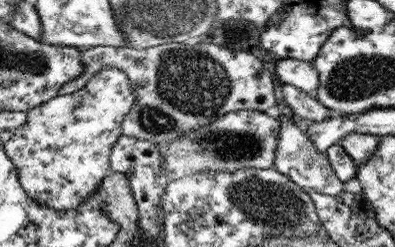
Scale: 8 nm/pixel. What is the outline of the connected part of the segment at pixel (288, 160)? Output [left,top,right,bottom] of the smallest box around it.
[274,122,345,196]

